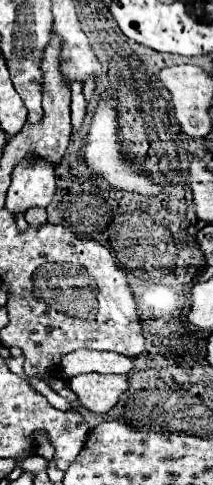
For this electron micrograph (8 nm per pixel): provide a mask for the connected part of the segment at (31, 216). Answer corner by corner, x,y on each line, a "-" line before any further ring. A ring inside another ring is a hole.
31,207
31,209
27,209
24,215
25,219
27,219
27,223
45,223
47,221
47,212
46,209
41,209
41,207

